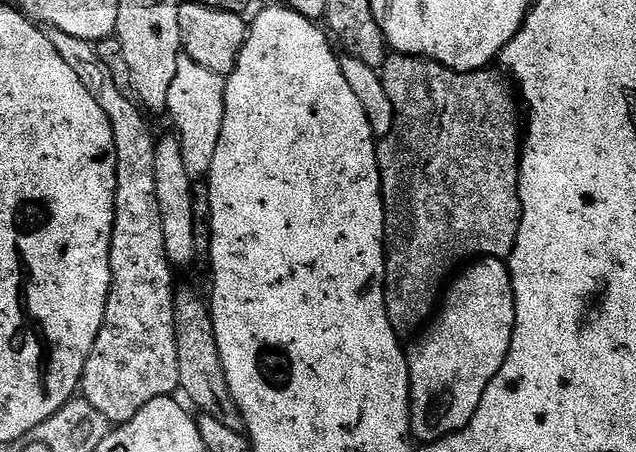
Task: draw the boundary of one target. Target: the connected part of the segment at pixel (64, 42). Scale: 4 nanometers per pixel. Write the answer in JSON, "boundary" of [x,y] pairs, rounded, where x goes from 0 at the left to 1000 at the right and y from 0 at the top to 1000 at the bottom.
{"boundary":[[[75,58],[72,73],[79,97],[85,97],[91,124],[97,124],[97,133],[104,133],[104,142],[110,142],[110,150],[116,150],[116,159],[123,159],[123,177],[129,177],[129,186],[135,186],[135,204],[142,204],[142,212],[148,212],[148,221],[154,221],[154,239],[160,239],[160,248],[167,248],[167,257],[173,265],[173,283],[179,292],[179,327],[182,330],[182,476],[179,478],[176,546],[173,549],[176,635],[170,648],[167,699],[160,708],[154,752],[148,752],[148,770],[142,770],[142,788],[132,808],[132,827],[126,836],[126,863],[129,865],[129,878],[137,889],[148,894],[148,903],[154,903],[154,912],[160,912],[173,938],[193,938],[203,934],[211,920],[217,920],[217,912],[230,894],[236,894],[236,885],[263,881],[275,874],[283,863],[280,761],[277,759],[277,655],[274,631],[270,633],[274,591],[261,566],[261,531],[255,522],[255,469],[248,469],[248,416],[242,409],[242,336],[245,334],[247,308],[239,305],[239,288],[233,281],[231,265],[225,261],[228,254],[223,250],[222,237],[203,210],[195,208],[192,195],[186,195],[186,186],[179,186],[179,168],[173,168],[173,150],[167,150],[167,142],[160,142],[160,131],[154,126],[154,115],[146,95],[123,88],[123,80],[110,80],[110,71],[97,71],[88,58]]]}

